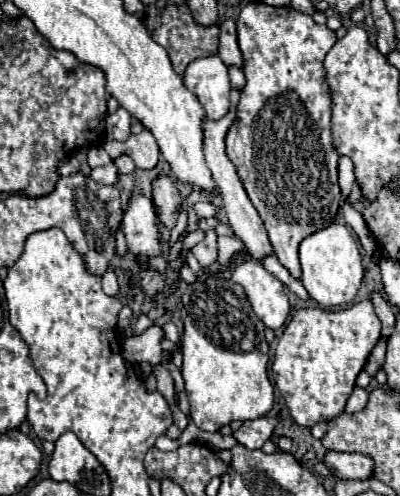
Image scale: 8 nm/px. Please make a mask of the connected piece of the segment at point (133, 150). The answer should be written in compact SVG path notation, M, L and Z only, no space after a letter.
M143 129L139 135L129 135L125 141L107 143L107 153L113 159L119 155L129 155L139 169L153 169L159 159L157 141L147 129Z

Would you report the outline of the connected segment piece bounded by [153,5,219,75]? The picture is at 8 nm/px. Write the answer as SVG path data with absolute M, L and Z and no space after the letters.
M165 5L165 9L161 11L161 25L153 31L153 39L167 49L175 71L179 75L183 75L187 65L193 59L199 59L199 57L205 57L205 55L217 55L219 25L213 23L209 27L203 27L203 25L195 23L191 9L187 5Z

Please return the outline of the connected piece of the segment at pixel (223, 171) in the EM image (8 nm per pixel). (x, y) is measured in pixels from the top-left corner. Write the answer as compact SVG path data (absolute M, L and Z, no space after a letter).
M233 89L231 91L231 109L229 113L223 117L223 119L217 119L217 121L211 121L211 119L203 119L203 151L205 151L205 161L207 161L207 167L211 169L211 177L215 181L215 185L219 187L219 193L221 193L221 201L223 201L223 209L227 211L227 219L229 219L229 225L233 227L235 235L241 237L241 241L245 243L245 249L251 253L253 259L261 259L269 253L273 253L273 247L269 243L269 237L267 237L267 231L265 231L265 225L257 213L257 209L253 207L251 199L247 197L247 191L237 175L237 169L235 165L231 163L231 159L227 157L225 153L225 135L229 131L229 127L233 125L235 121L235 113L237 113L237 103L239 103L239 91Z

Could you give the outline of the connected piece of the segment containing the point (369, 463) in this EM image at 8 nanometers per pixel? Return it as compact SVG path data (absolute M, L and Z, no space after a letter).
M329 451L325 455L325 465L337 479L369 479L373 475L373 459L363 453L339 453Z

